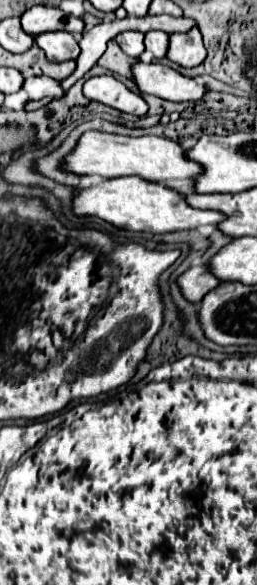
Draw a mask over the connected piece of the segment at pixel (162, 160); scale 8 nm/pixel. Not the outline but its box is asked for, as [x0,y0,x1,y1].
[63,131,203,195]

